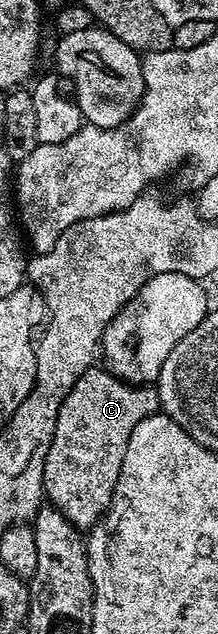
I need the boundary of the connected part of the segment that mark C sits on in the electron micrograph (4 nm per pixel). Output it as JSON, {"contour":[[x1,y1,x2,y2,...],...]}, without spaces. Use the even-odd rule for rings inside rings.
{"contour":[[92,368,84,372,84,376,72,384,72,392,64,396,60,412,56,416,56,432,44,460,42,488,45,501,55,506,79,531,89,531,90,527,104,517,110,506,112,492,120,476,120,464,124,464,124,452,128,452,132,428,136,428,140,420,159,413,159,410,158,392,153,385,123,382,105,368]]}

